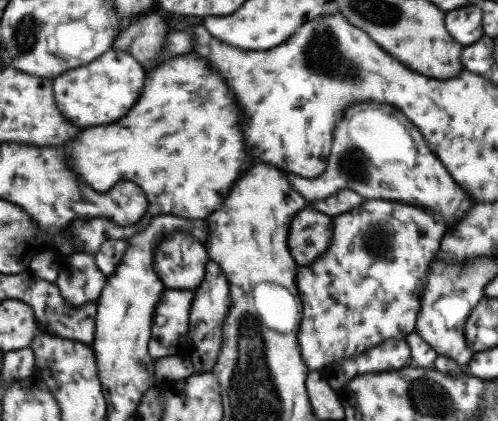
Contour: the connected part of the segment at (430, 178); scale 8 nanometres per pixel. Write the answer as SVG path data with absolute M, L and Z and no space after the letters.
M373 100L353 102L353 105L349 106L348 113L345 113L340 123L337 123L337 128L335 150L323 175L319 175L315 179L305 179L304 176L297 175L289 170L284 171L289 177L289 181L293 183L293 187L310 203L327 199L337 194L341 189L349 188L365 200L392 200L402 204L413 204L413 206L435 212L441 220L445 220L446 227L458 223L465 216L465 212L471 208L471 201L467 199L464 189L451 179L447 169L429 149L421 132L408 120L404 112L395 106L379 102L374 103Z

